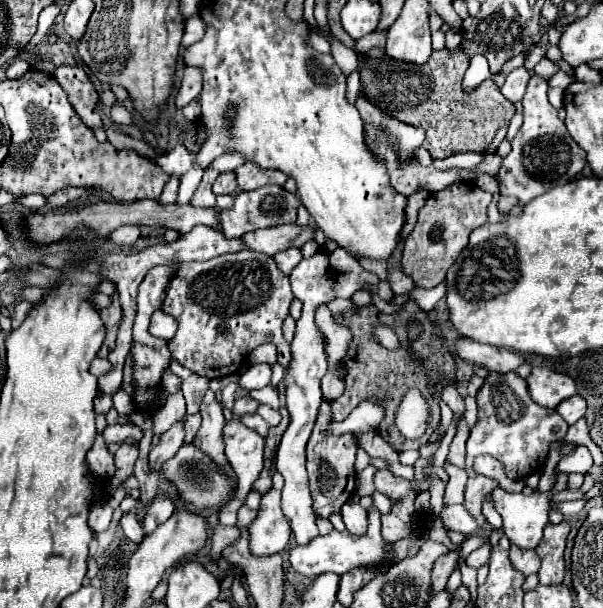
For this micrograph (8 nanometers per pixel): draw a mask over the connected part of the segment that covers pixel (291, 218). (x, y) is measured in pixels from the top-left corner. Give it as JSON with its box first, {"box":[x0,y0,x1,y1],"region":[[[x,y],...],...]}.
{"box":[218,185,302,237],"region":[[[264,185],[254,191],[242,191],[234,195],[234,205],[230,209],[218,211],[218,229],[226,233],[226,237],[240,237],[248,231],[260,229],[260,227],[274,227],[274,225],[286,225],[296,221],[296,211],[302,203],[298,197],[284,187],[278,185]]]}

